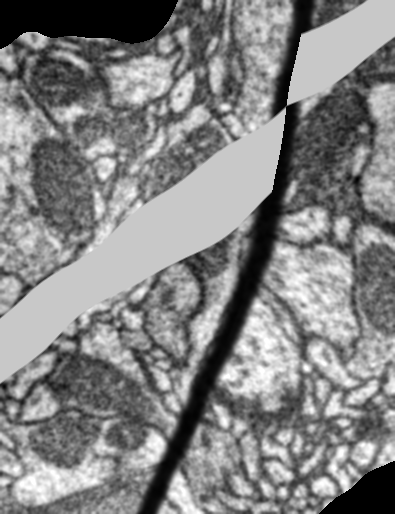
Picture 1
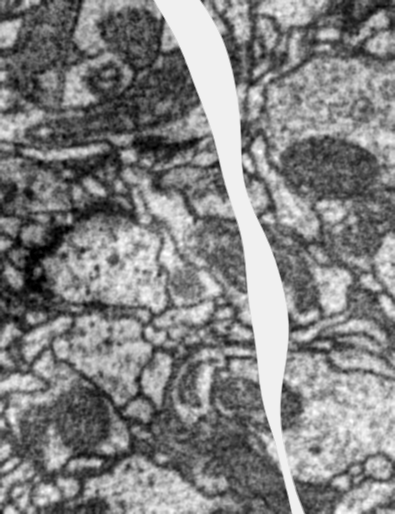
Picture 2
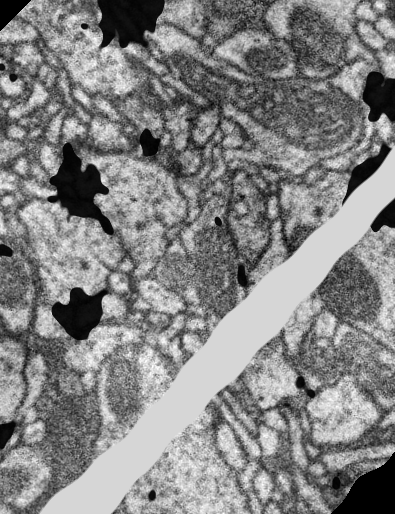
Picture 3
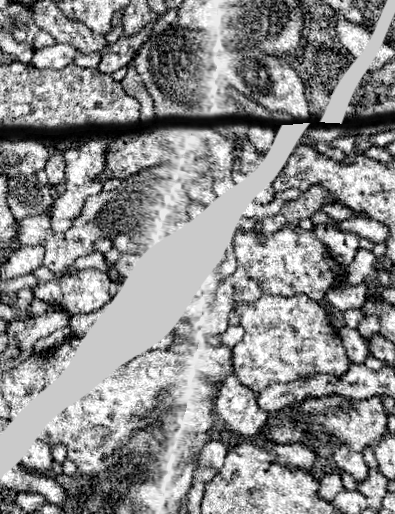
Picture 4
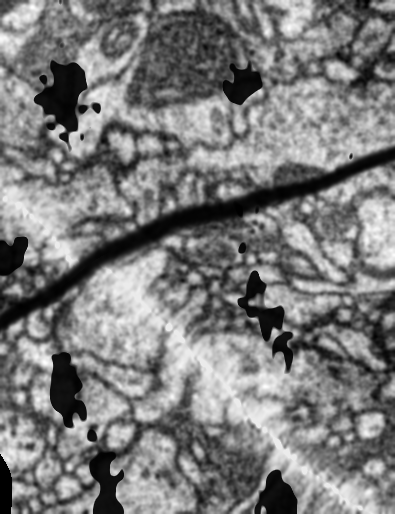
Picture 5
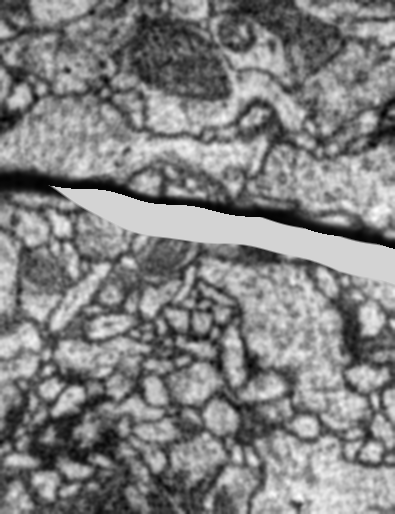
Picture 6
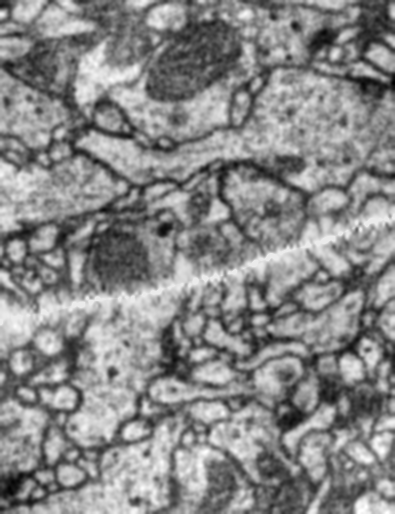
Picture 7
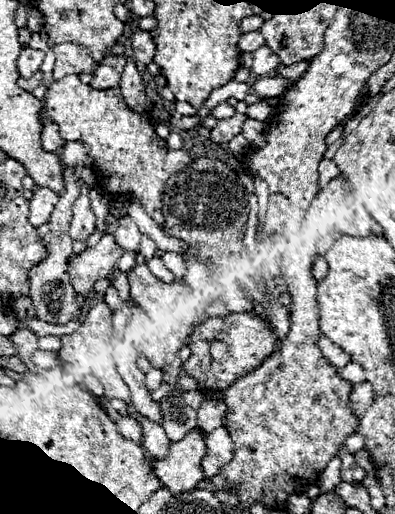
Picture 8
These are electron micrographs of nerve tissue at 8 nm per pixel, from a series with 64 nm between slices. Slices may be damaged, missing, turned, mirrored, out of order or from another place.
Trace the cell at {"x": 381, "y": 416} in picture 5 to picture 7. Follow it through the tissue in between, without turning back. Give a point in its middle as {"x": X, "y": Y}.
{"x": 382, "y": 443}

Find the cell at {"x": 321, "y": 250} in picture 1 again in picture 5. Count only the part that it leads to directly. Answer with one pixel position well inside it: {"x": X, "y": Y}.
{"x": 115, "y": 316}

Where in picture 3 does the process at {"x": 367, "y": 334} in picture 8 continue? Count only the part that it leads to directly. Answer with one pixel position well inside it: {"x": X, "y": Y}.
{"x": 296, "y": 124}

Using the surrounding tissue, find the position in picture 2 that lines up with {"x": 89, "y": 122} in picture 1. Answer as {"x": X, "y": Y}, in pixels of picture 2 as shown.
{"x": 379, "y": 219}

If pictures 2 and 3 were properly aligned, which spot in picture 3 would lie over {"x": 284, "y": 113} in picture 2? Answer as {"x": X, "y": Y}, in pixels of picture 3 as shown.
{"x": 330, "y": 201}

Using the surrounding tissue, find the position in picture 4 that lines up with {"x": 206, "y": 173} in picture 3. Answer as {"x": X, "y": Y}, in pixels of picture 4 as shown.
{"x": 223, "y": 172}

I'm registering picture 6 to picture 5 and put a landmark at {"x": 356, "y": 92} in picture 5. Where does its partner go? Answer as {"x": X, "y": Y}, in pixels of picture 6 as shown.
{"x": 10, "y": 123}

